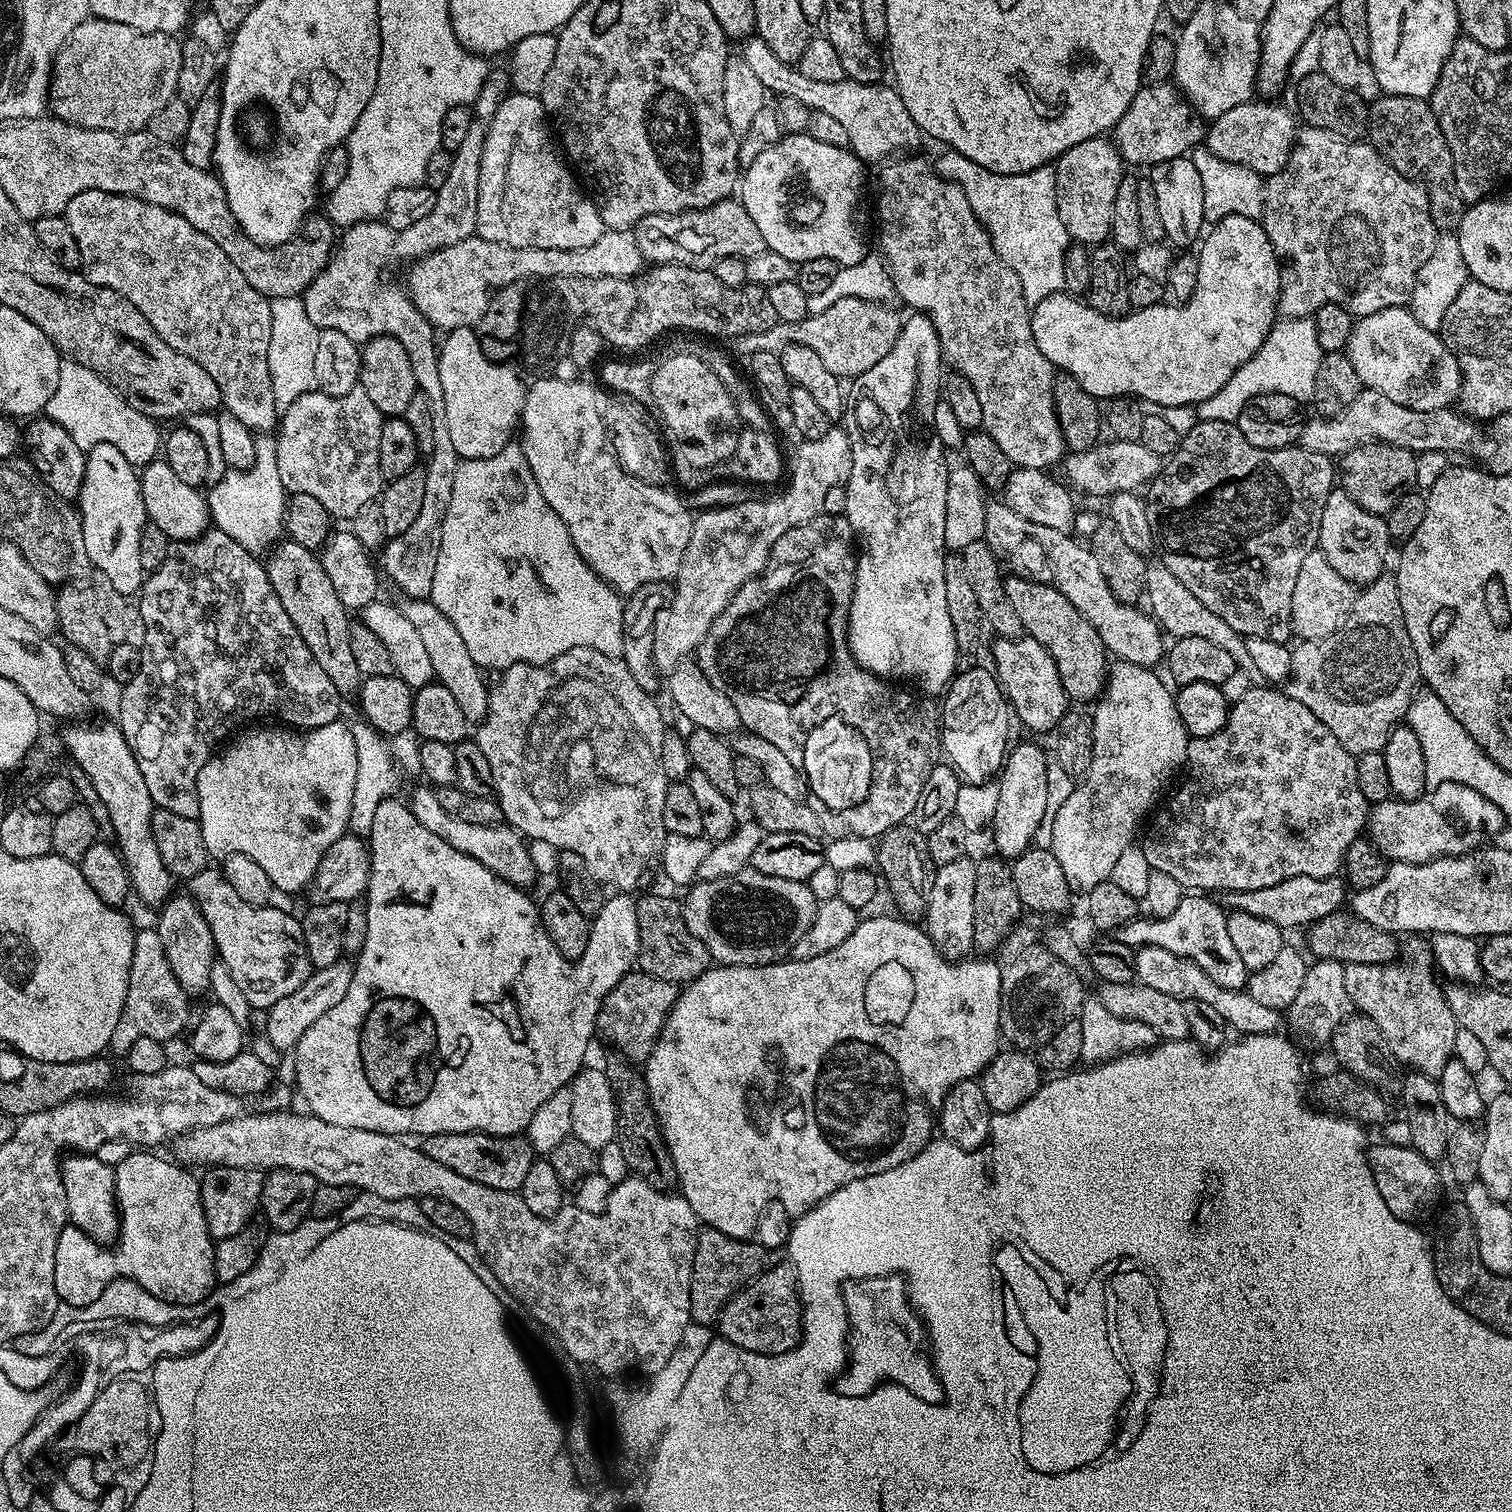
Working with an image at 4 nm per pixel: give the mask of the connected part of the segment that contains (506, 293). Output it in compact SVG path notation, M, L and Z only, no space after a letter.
M658 264L649 267L647 271L635 278L562 278L561 276L551 276L545 280L539 278L529 278L526 280L519 280L513 284L506 285L501 288L499 292L493 296L490 306L486 306L486 314L482 314L478 325L478 335L480 337L480 345L486 354L486 358L490 358L495 364L507 364L521 373L527 374L532 378L548 378L553 375L552 372L556 368L556 363L561 359L562 361L568 355L568 340L572 337L573 330L584 321L589 320L592 327L598 330L598 334L602 334L605 345L616 348L644 348L651 340L659 338L663 332L668 332L671 328L689 328L689 333L703 334L708 336L733 336L739 338L742 336L749 336L750 334L758 334L762 330L770 330L776 323L776 315L774 314L774 306L768 297L768 290L760 288L757 284L750 284L747 282L741 283L741 288L731 288L728 284L723 284L718 277L715 276L715 271L706 268L691 268L685 264Z

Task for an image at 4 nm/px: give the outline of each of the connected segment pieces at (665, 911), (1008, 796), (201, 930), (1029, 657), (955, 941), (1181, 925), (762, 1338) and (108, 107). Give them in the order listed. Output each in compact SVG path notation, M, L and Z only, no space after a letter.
M672 896L639 897L636 909L640 935L639 971L677 986L687 986L708 971L713 963L712 955L694 934L690 934L690 926L686 926L684 909L677 897L676 900Z
M1020 744L1007 753L1003 763L1002 771L998 776L1001 794L998 796L998 806L991 822L990 832L996 835L995 851L1004 858L1015 858L1020 856L1026 849L1033 847L1036 831L1040 823L1049 815L1048 812L1048 760L1044 752L1036 744Z
M173 894L164 901L159 909L160 917L154 921L158 938L162 938L162 946L166 950L166 962L170 962L170 970L178 978L182 990L189 998L196 998L209 991L211 967L217 962L214 934L210 934L210 926L191 895Z
M1025 634L1018 640L993 639L991 667L1015 719L1017 716L1030 731L1051 733L1056 723L1070 710L1058 666L1046 646L1034 637Z
M963 856L958 862L939 865L934 878L934 890L930 890L928 910L922 917L923 927L934 946L947 960L965 959L973 951L974 942L974 870L976 860Z
M1185 894L1182 902L1178 902L1178 910L1174 910L1174 914L1148 920L1131 920L1126 922L1126 926L1116 929L1114 938L1137 950L1150 944L1170 950L1170 954L1178 954L1202 966L1202 970L1206 970L1206 974L1210 974L1218 986L1226 990L1241 990L1247 985L1250 973L1230 939L1225 909L1212 900L1215 899L1204 894Z
M773 1263L758 1279L737 1292L720 1311L718 1332L733 1349L757 1357L776 1356L796 1347L802 1335L800 1289L796 1287L796 1270L791 1263Z
M90 16L83 20L70 34L52 65L52 80L48 84L48 108L51 115L57 120L65 120L68 124L73 124L79 128L97 128L107 132L143 132L147 129L148 123L176 96L176 87L178 86L178 69L182 66L181 41L175 35L166 32L140 32L137 28L126 26L125 23L110 22L109 19L98 19Z

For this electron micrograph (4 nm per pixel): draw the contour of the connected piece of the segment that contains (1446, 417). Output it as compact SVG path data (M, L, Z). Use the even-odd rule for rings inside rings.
M1364 388L1358 398L1354 398L1351 406L1336 416L1315 419L1309 419L1305 423L1298 441L1299 447L1333 458L1339 458L1362 444L1377 442L1405 448L1417 454L1439 452L1451 454L1453 457L1478 458L1485 453L1490 442L1485 429L1483 432L1480 429L1483 427L1477 421L1451 407L1442 410L1410 410L1410 406L1402 406L1394 402L1394 398L1386 398L1386 394L1378 394L1378 390L1373 388Z

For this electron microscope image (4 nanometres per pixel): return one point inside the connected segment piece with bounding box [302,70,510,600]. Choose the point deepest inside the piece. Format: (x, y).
(354, 294)

